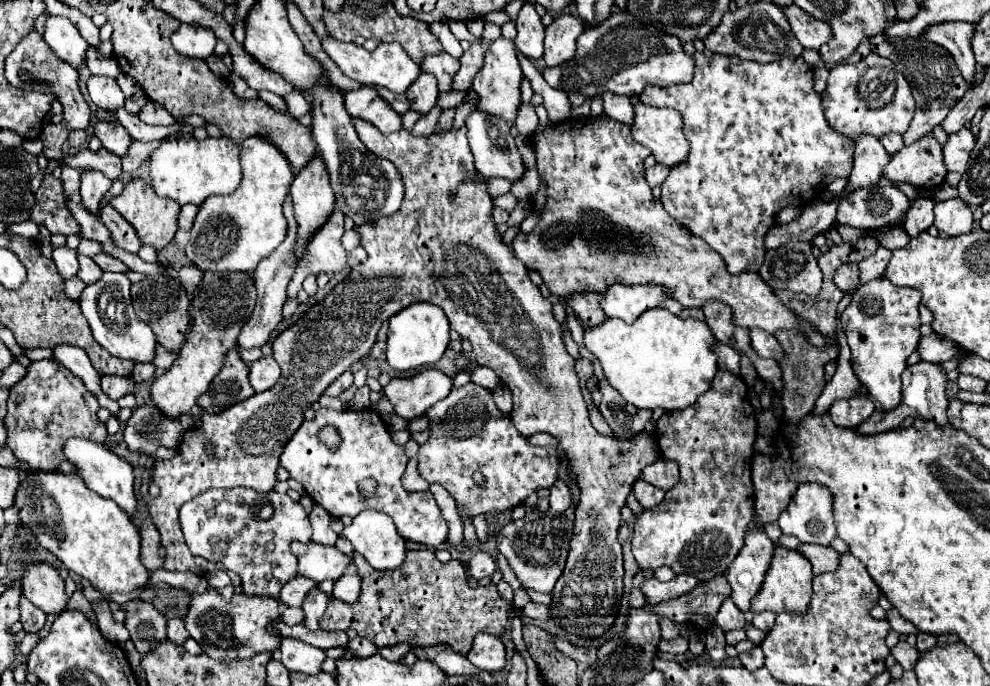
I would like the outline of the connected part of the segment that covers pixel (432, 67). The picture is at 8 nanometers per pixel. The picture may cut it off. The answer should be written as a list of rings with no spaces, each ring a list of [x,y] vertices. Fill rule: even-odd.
[[[440,51],[440,55],[426,55],[422,59],[422,65],[420,67],[424,71],[432,73],[438,79],[440,91],[450,91],[452,77],[456,75],[456,71],[460,67],[460,61],[454,59],[452,55],[448,55],[446,51]]]

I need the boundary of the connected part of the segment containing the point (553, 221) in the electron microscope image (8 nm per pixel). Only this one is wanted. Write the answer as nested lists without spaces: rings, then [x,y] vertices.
[[[600,115],[592,121],[588,119],[568,119],[562,123],[552,123],[544,131],[536,129],[532,135],[532,151],[536,157],[536,169],[540,181],[546,183],[546,205],[538,217],[536,227],[524,235],[516,235],[512,249],[514,255],[528,267],[536,269],[546,287],[560,297],[576,291],[596,291],[604,293],[608,285],[644,285],[654,283],[664,287],[672,299],[676,299],[684,309],[702,309],[708,301],[720,301],[732,309],[732,323],[736,327],[760,327],[766,333],[776,333],[778,329],[796,329],[808,343],[816,347],[826,347],[830,337],[822,335],[812,327],[812,323],[798,321],[796,313],[764,287],[758,273],[730,275],[726,271],[724,259],[708,247],[702,239],[692,235],[684,225],[676,223],[660,201],[654,199],[652,189],[644,177],[644,159],[650,155],[648,147],[636,143],[630,135],[630,127]]]

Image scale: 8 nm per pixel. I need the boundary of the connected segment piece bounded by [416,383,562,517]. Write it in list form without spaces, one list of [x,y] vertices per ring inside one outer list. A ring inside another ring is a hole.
[[[468,383],[464,387],[452,389],[452,393],[438,401],[434,407],[426,411],[426,417],[430,419],[430,439],[420,445],[420,451],[416,455],[418,459],[418,471],[428,483],[440,483],[450,491],[450,495],[456,499],[460,513],[476,517],[476,515],[488,515],[488,513],[502,513],[506,509],[514,509],[524,503],[524,499],[534,493],[540,487],[552,487],[560,475],[562,467],[562,453],[556,447],[532,447],[526,437],[522,437],[516,427],[512,425],[510,417],[496,409],[492,393],[476,383]],[[480,471],[486,479],[484,487],[478,487],[472,479],[472,473]]]

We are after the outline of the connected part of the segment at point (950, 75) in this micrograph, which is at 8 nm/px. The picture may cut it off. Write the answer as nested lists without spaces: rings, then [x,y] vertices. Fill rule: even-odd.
[[[880,33],[870,39],[870,47],[872,47],[872,53],[876,53],[880,57],[888,57],[892,63],[896,63],[896,67],[904,73],[904,77],[908,79],[908,83],[912,87],[912,95],[916,99],[916,113],[914,113],[914,119],[912,119],[908,131],[902,135],[904,145],[912,145],[914,141],[918,141],[926,133],[930,133],[936,125],[940,125],[946,119],[948,111],[970,89],[968,83],[962,79],[952,55],[944,47],[940,47],[924,37],[886,41],[884,35]]]

